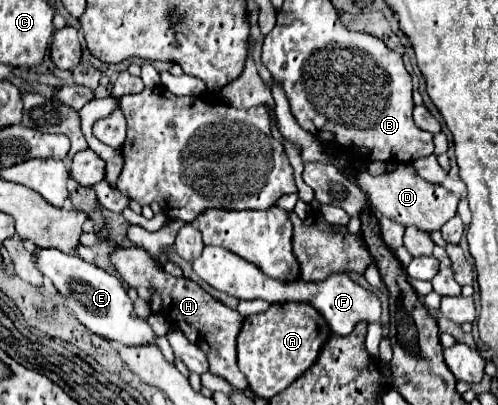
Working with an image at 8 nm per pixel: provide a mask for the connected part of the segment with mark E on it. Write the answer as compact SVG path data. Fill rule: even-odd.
M55 248L41 250L37 254L37 266L39 270L55 284L61 296L67 298L67 306L73 310L75 318L93 334L119 342L123 346L143 346L143 344L155 344L155 332L149 326L147 320L139 318L133 312L131 298L125 292L123 282L107 274L95 264L89 264L81 260L77 254L63 254Z

